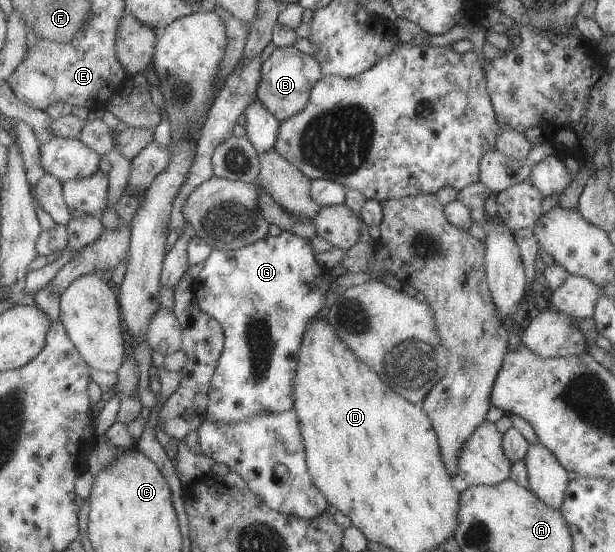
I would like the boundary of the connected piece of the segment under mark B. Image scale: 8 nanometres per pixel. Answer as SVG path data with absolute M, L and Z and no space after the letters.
M277 47L261 65L261 82L257 98L280 123L285 122L308 107L310 92L322 76L320 64L313 56L306 55L295 47Z

